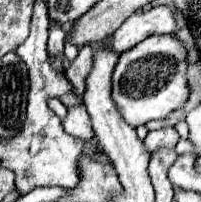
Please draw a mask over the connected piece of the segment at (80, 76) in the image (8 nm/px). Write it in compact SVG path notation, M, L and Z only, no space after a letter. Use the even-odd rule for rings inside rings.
M90 46L80 48L78 58L72 62L70 70L66 70L66 76L70 76L70 84L72 84L72 94L82 102L84 90L86 90L86 78L90 74L90 66L92 66L94 54Z

